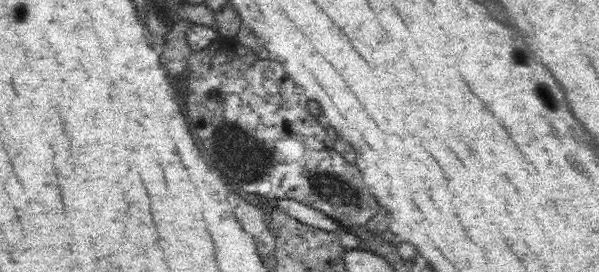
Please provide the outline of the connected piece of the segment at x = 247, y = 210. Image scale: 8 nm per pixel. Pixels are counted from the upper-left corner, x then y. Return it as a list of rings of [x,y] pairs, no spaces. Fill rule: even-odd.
[[[230,192],[228,198],[230,198],[231,209],[236,214],[236,218],[240,220],[240,224],[242,224],[244,230],[252,234],[253,239],[257,243],[258,250],[262,251],[262,234],[269,231],[268,225],[264,223],[264,212],[240,196],[236,196],[235,193],[232,194]]]

